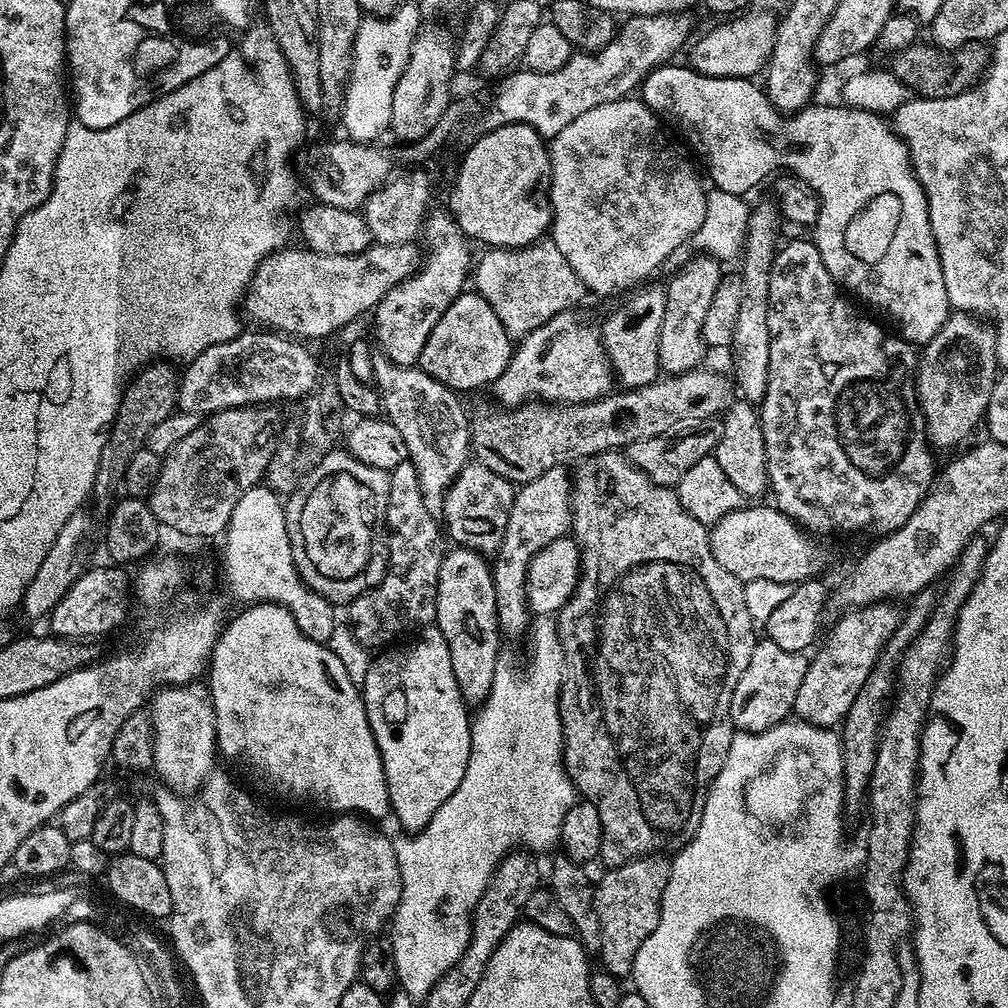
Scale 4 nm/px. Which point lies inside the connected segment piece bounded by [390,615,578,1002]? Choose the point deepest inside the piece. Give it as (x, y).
(515, 792)

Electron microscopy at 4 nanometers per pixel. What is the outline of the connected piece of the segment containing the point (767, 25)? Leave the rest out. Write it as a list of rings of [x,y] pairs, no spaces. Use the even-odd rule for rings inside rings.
[[[745,11],[725,19],[712,28],[692,48],[691,67],[704,76],[755,77],[755,72],[765,67],[772,57],[776,42],[778,20],[771,12]]]

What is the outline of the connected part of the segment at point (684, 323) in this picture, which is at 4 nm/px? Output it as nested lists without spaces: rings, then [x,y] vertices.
[[[696,254],[684,264],[684,269],[666,284],[666,314],[662,317],[662,334],[658,334],[658,358],[665,373],[675,374],[699,369],[706,345],[702,338],[702,321],[710,302],[718,291],[722,275],[721,261],[705,254]]]

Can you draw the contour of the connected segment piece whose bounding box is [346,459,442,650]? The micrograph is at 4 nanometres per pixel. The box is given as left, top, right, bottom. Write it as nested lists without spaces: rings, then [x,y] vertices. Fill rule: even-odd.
[[[403,460],[401,464],[394,466],[388,481],[390,482],[386,510],[388,569],[377,588],[363,592],[346,608],[348,612],[346,620],[354,638],[358,638],[358,642],[362,642],[369,650],[383,649],[399,641],[405,634],[431,625],[436,619],[438,570],[442,555],[441,525],[437,517],[432,516],[430,510],[426,510],[426,498],[422,498],[418,470],[414,470],[411,460]]]

